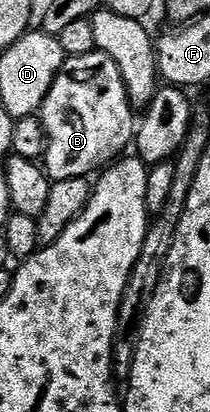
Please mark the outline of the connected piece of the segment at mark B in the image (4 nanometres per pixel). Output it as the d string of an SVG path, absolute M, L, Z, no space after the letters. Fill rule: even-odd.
M99 51L65 60L46 95L44 107L38 116L43 121L44 130L48 136L48 147L44 151L42 165L52 181L88 177L92 172L95 174L113 164L125 152L123 149L133 144L134 130L138 125L128 98L126 83L122 83L122 75L118 71L118 63L114 63L110 55Z

